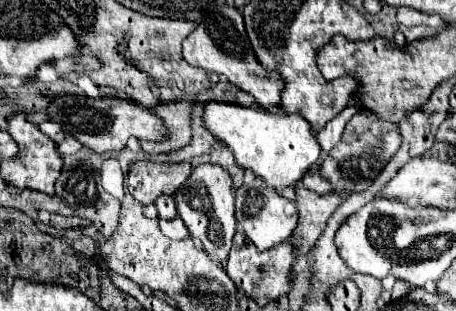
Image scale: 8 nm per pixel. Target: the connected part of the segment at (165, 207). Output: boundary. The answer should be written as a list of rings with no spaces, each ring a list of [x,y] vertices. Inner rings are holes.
[[[160,195],[154,201],[156,209],[158,209],[158,217],[160,219],[174,219],[176,217],[176,207],[174,207],[174,199],[170,195]]]

